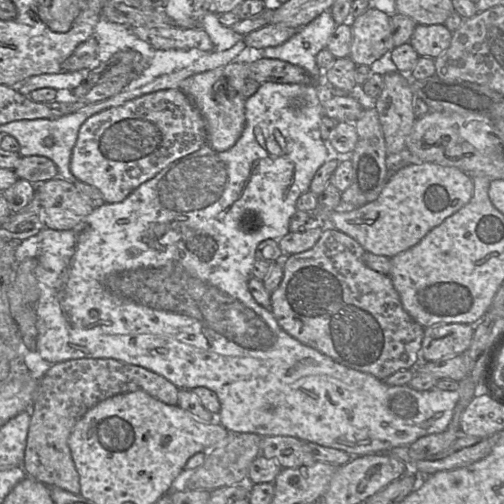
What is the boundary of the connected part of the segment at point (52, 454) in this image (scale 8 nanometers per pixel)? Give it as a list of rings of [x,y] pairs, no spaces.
[[[110,358],[72,359],[53,364],[39,381],[31,408],[31,423],[23,461],[27,476],[47,486],[80,493],[80,478],[69,447],[69,437],[79,420],[98,403],[113,396],[145,391],[168,404],[178,405],[179,388],[144,367]]]

